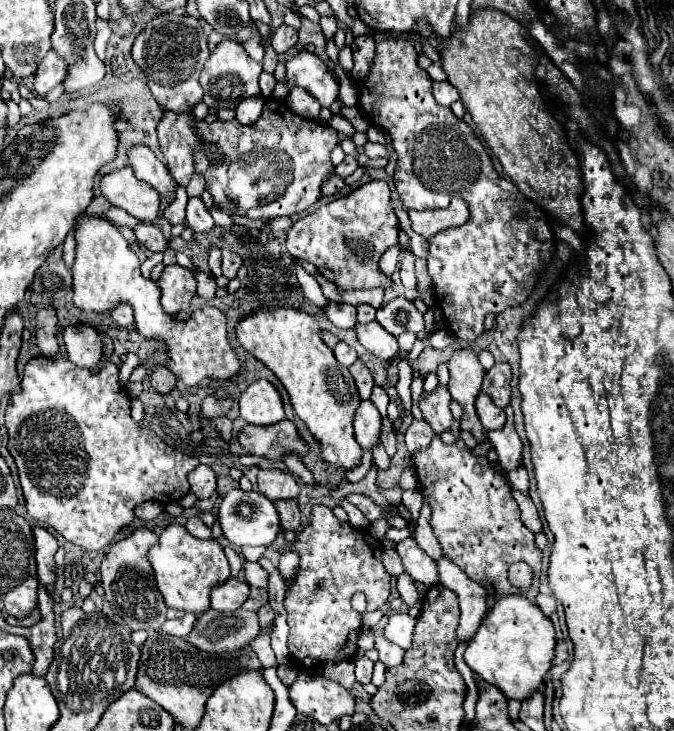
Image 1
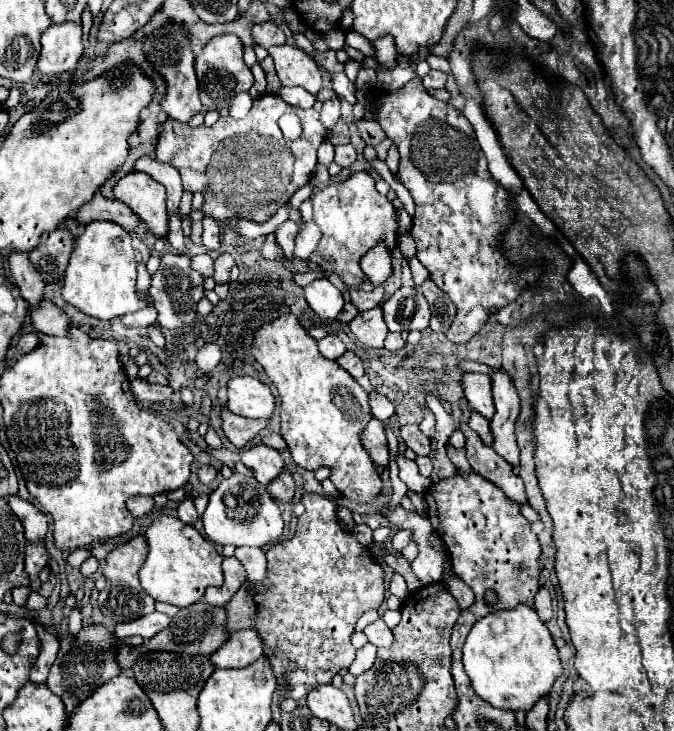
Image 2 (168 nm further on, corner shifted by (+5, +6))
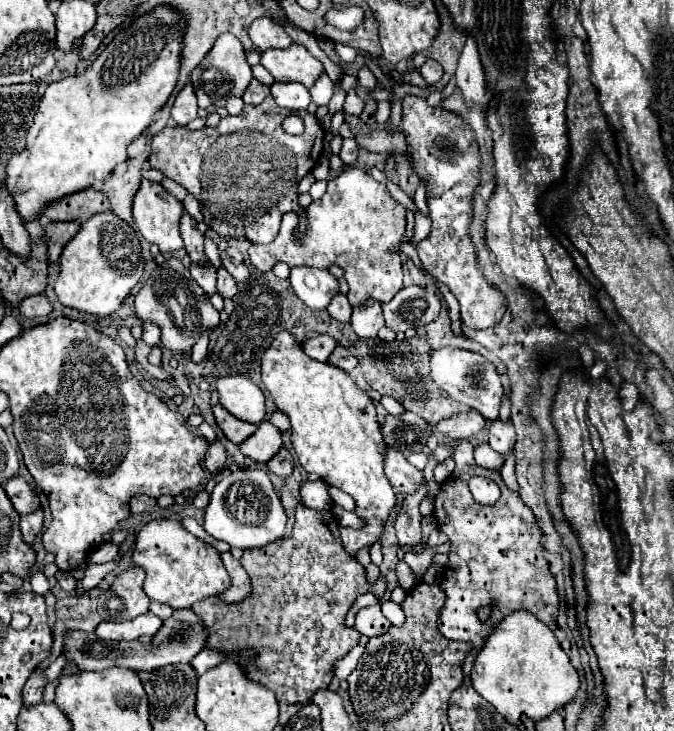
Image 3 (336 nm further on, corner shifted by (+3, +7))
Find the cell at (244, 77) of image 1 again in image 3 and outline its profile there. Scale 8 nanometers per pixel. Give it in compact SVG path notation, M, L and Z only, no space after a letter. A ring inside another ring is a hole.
M222 36L222 40L218 40L218 44L214 44L214 48L210 50L210 56L206 56L206 60L202 60L198 68L194 68L190 80L198 96L198 106L210 112L222 108L230 96L242 96L252 80L252 70L246 62L240 40L236 36Z

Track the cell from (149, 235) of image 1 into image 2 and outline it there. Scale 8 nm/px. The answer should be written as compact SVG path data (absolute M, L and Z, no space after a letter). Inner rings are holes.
M94 197L92 201L88 201L86 205L80 207L76 217L82 223L82 227L94 219L112 221L112 223L124 227L126 231L136 231L142 225L140 217L136 217L136 213L132 213L132 209L128 209L128 205L124 205L116 199L106 199L106 197Z

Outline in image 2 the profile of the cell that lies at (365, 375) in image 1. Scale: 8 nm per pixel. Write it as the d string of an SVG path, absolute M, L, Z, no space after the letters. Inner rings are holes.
M346 351L340 359L336 359L340 367L344 367L354 379L360 379L364 377L364 365L360 361L360 357L354 353L354 351Z

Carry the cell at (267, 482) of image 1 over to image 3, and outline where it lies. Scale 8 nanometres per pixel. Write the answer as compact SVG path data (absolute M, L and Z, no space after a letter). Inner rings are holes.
M262 420L256 426L256 432L240 444L240 452L258 464L266 464L270 456L274 456L280 448L282 448L282 432L274 424L270 424L270 420Z

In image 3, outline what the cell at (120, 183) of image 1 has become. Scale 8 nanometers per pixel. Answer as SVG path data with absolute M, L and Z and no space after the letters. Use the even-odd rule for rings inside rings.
M142 180L142 188L138 190L138 196L134 196L134 224L150 244L156 244L160 248L160 252L176 252L184 248L184 240L180 236L182 214L184 208L180 200L168 194L160 184Z

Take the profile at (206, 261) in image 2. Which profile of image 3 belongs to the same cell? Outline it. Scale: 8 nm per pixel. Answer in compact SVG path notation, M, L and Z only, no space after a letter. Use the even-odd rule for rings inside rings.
M190 266L190 274L200 284L200 288L206 292L208 298L216 292L216 270L214 268L206 268L206 272L202 272L202 270Z

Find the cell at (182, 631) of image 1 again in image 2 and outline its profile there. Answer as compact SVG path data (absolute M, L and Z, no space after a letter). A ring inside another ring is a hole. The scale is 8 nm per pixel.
M154 611L154 613L146 615L146 617L136 619L136 621L120 623L120 625L114 629L114 633L116 633L120 639L124 639L124 637L128 637L128 635L140 635L140 637L144 637L144 639L150 639L150 637L154 637L156 633L160 633L162 629L166 629L170 623L172 623L172 617Z

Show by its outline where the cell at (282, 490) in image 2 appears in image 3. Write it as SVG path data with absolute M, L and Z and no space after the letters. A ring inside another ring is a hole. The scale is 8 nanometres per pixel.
M282 448L274 458L270 458L270 462L266 464L266 468L268 468L268 472L272 472L272 474L278 474L280 478L286 478L286 476L290 476L292 474L292 454L290 454L290 450L286 450L286 448Z

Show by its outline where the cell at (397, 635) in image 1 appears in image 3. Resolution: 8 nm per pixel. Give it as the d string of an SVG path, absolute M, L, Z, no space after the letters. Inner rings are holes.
M386 600L386 602L382 602L382 614L392 622L392 624L402 624L402 620L404 620L404 612L402 612L402 608L400 608L400 604L394 604L394 602L390 602L390 600Z

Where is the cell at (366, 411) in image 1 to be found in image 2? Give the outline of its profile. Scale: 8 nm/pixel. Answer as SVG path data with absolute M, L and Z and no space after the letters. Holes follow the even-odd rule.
M372 417L368 421L368 425L364 427L362 435L360 435L360 441L364 445L364 449L368 451L370 459L376 463L376 465L382 465L386 467L388 465L388 447L386 447L386 435L384 435L384 425L382 421L378 421L376 417Z

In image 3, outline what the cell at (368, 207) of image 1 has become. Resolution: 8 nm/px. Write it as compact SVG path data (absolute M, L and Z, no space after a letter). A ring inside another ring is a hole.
M348 168L328 182L326 194L312 202L306 212L310 228L304 234L302 244L292 240L298 214L286 212L282 216L280 232L270 246L250 246L248 256L258 270L268 272L276 262L286 262L288 266L316 266L320 270L328 270L336 264L344 270L352 306L364 304L366 298L386 302L402 288L402 260L398 254L390 252L390 246L398 244L404 236L406 210L388 194L386 184L376 182L360 168Z

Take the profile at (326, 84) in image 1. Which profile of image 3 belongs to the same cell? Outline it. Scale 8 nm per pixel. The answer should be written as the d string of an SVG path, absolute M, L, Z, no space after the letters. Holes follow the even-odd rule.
M292 44L286 50L272 48L262 52L260 64L274 76L276 82L300 82L312 88L324 72L320 60L316 60L304 46Z

